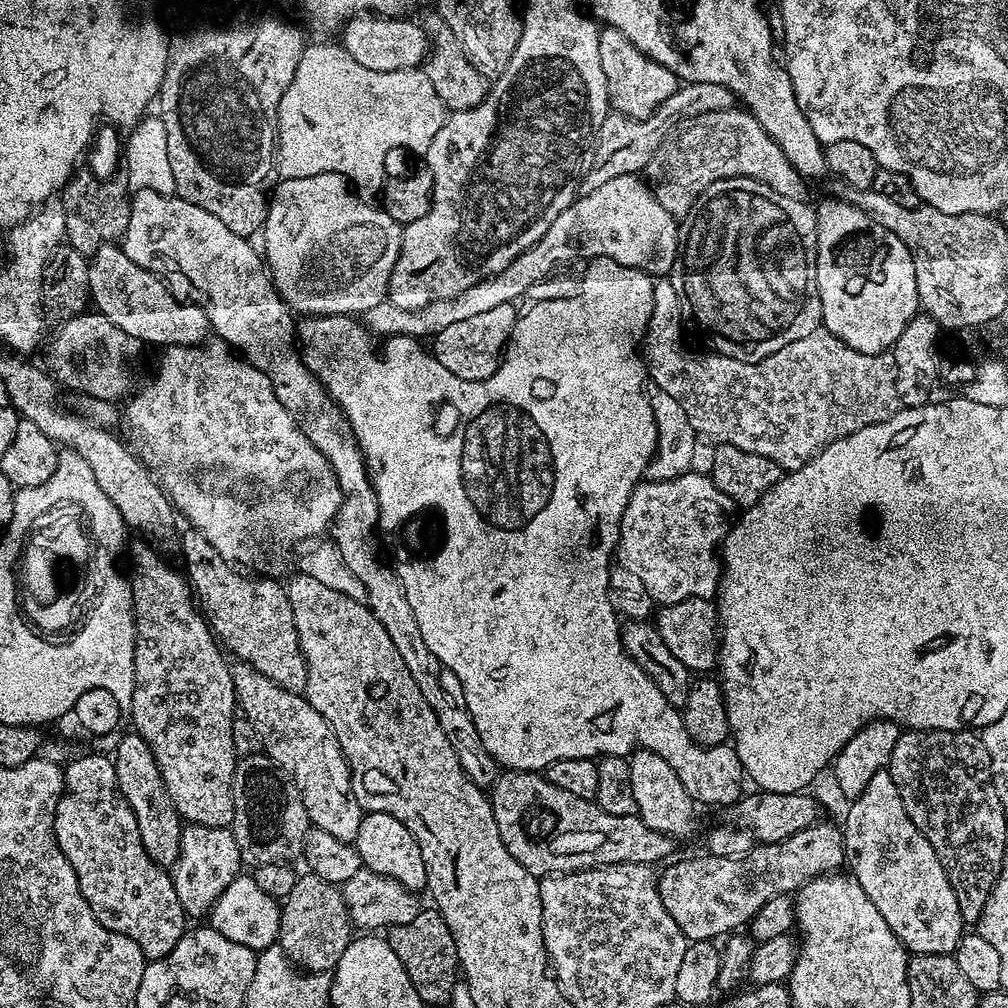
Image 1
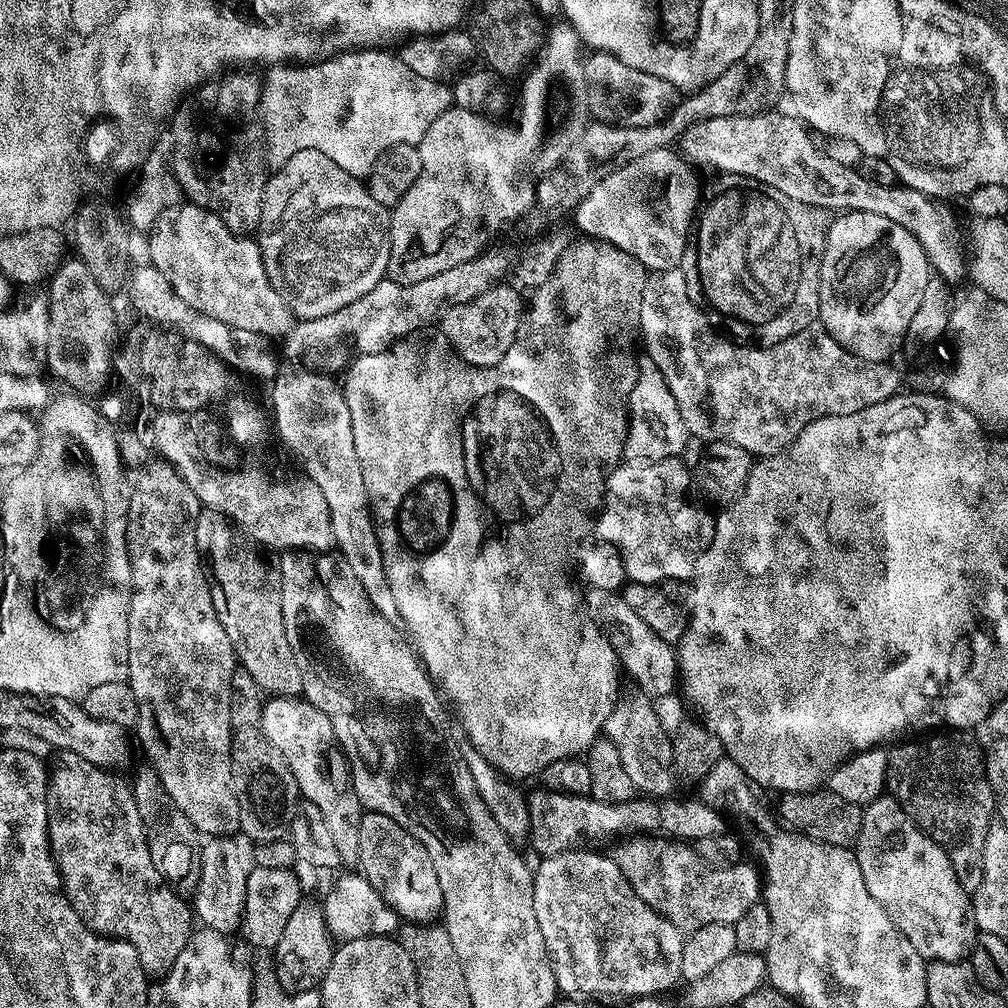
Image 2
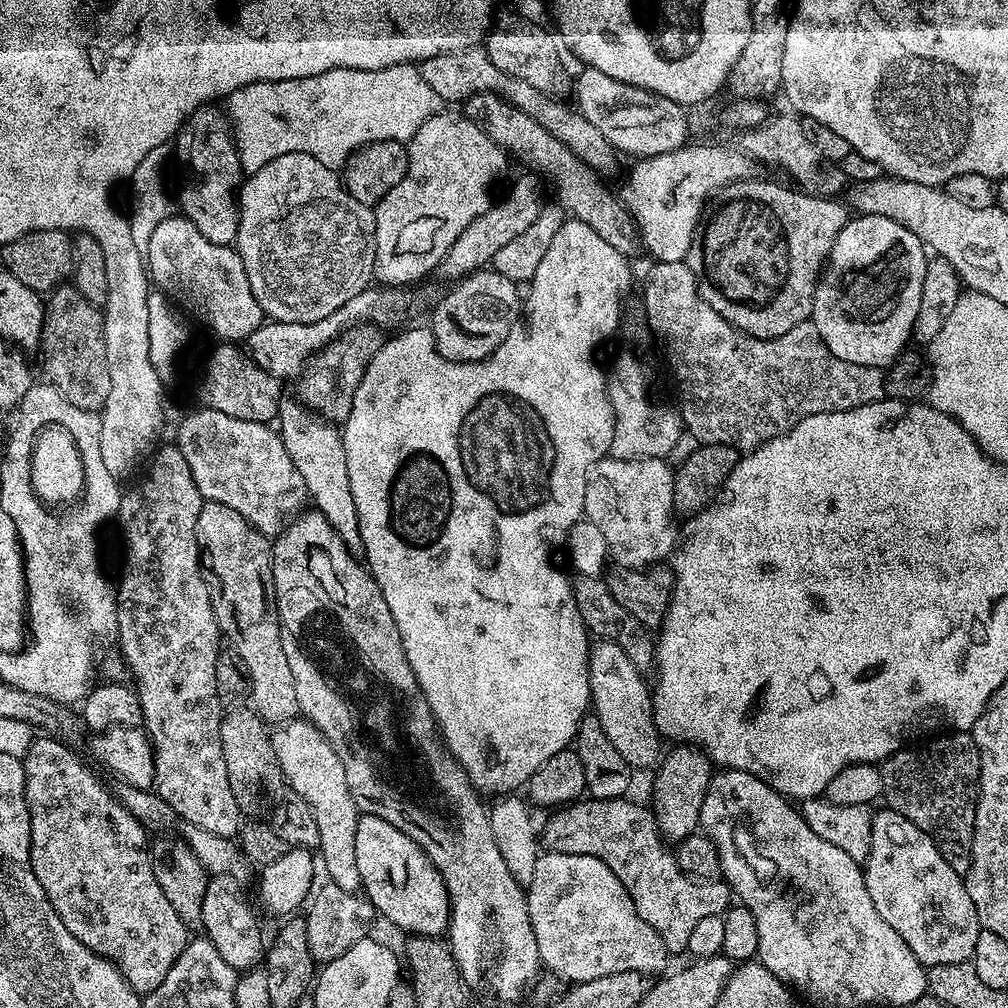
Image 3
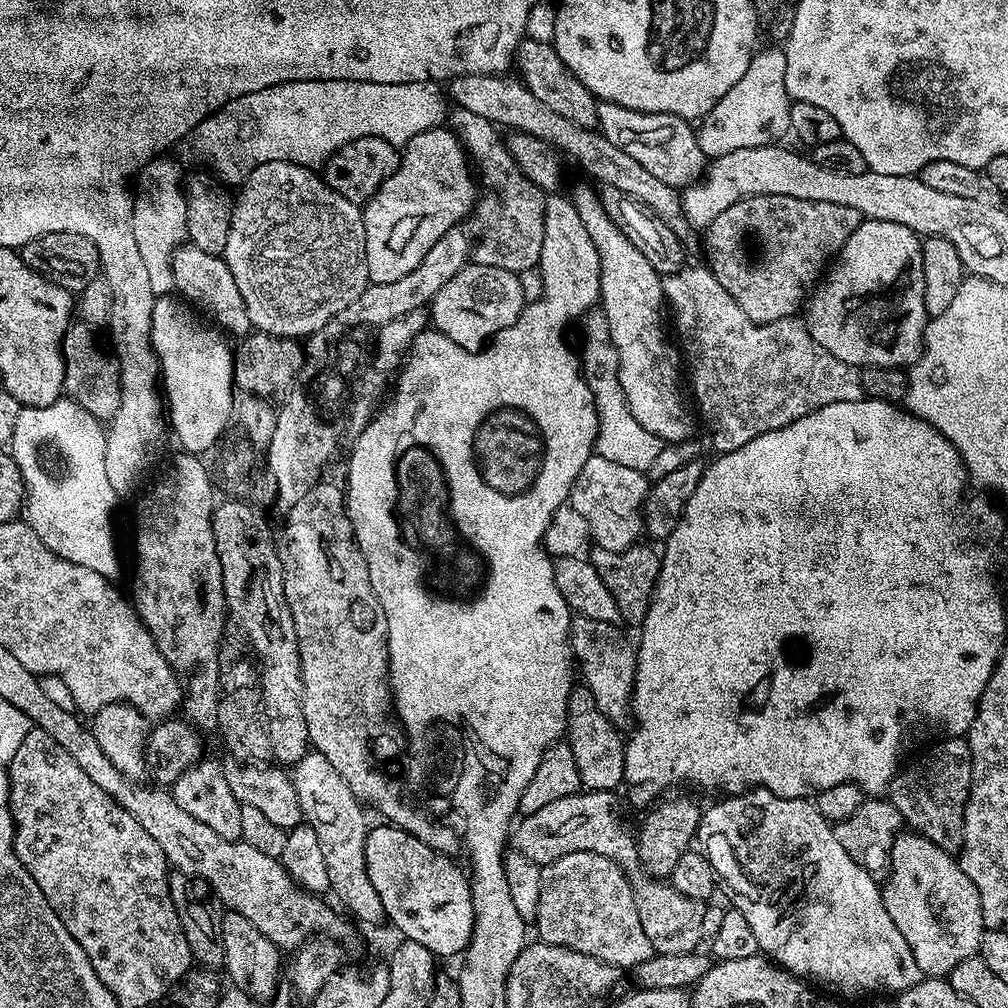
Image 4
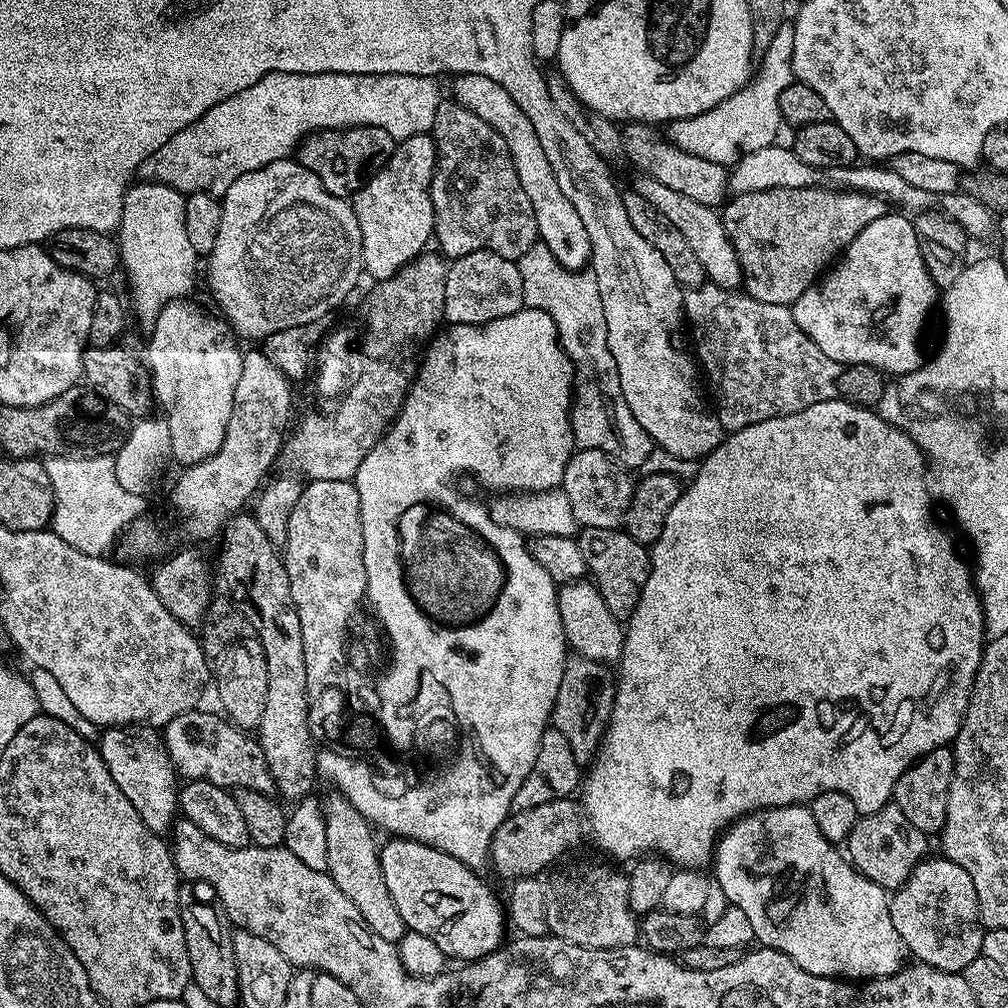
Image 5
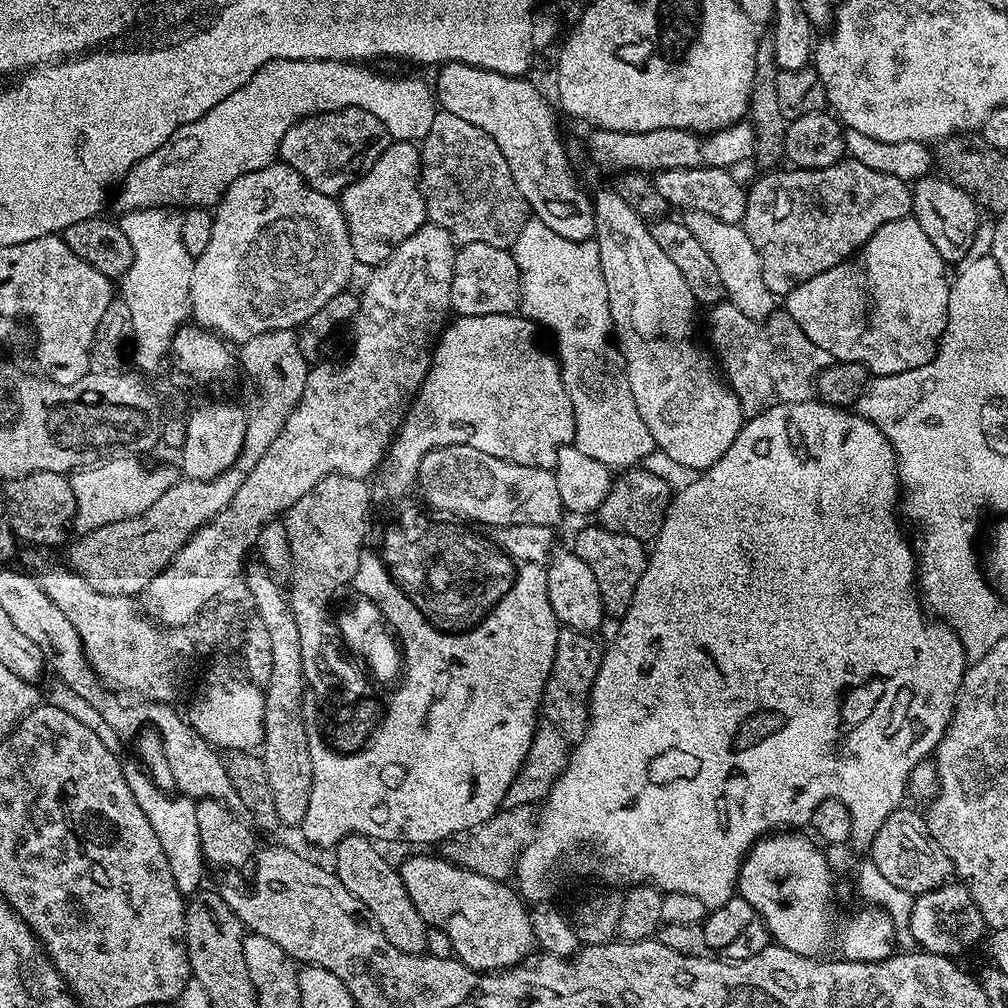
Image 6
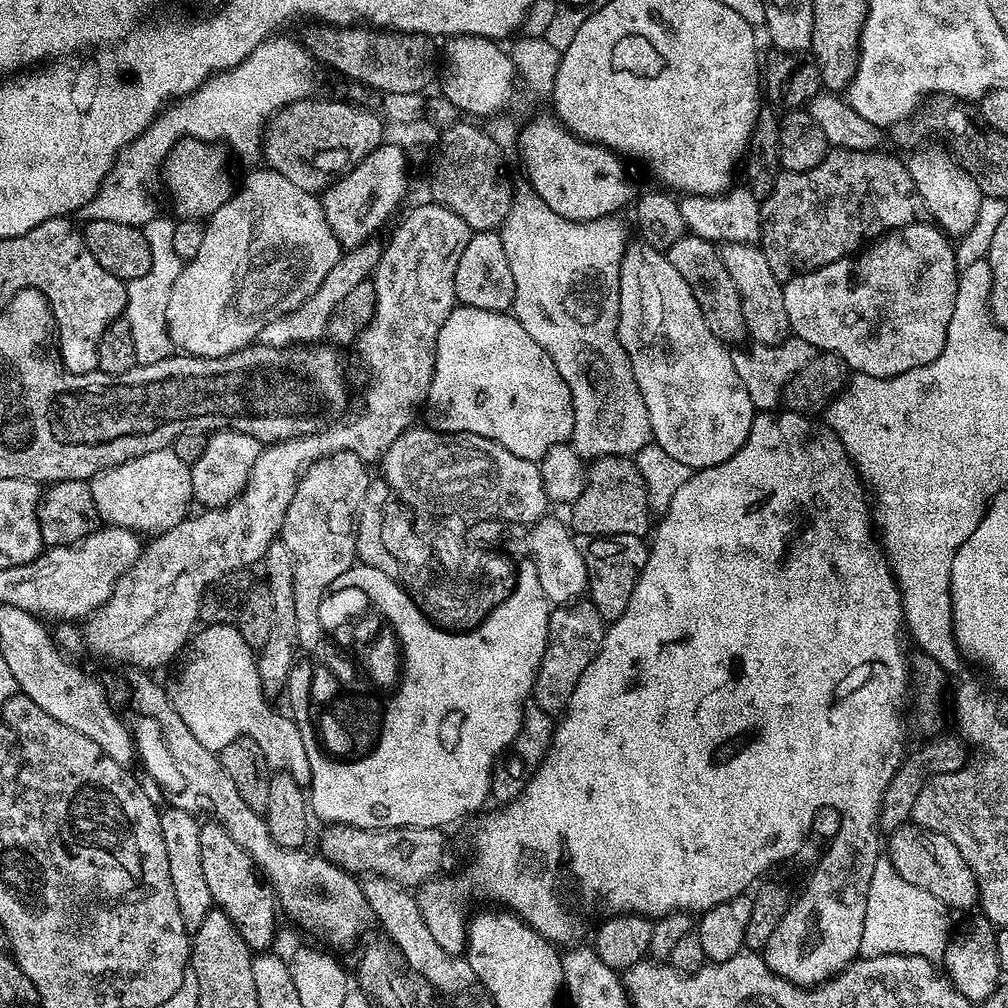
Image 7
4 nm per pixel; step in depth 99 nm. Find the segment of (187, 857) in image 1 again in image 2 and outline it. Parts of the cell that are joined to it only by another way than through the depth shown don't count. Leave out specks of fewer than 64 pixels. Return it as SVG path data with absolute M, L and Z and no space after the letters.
M231 835L214 836L205 839L198 848L198 875L196 886L191 893L191 911L195 919L200 920L205 929L221 934L232 934L242 924L242 901L244 887L248 881L249 869L244 868L244 860L240 857L240 848L232 841Z

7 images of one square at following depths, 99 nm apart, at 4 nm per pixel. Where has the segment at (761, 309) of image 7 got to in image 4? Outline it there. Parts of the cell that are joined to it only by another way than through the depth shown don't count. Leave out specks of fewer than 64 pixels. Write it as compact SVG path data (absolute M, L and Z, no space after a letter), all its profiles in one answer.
M515 75L457 76L451 81L450 88L452 88L450 100L455 107L480 114L501 129L530 134L534 138L551 144L557 152L573 156L594 179L600 180L601 185L614 186L614 190L618 190L623 196L637 200L641 208L651 212L657 220L661 220L675 236L687 237L690 225L684 216L682 196L677 189L671 188L666 182L658 182L658 178L654 178L650 170L638 166L638 161L630 158L630 154L618 150L618 146L614 146L614 142L607 140L603 132L578 126L562 118L562 114L550 110L546 102L538 102L538 98L534 98L532 91Z

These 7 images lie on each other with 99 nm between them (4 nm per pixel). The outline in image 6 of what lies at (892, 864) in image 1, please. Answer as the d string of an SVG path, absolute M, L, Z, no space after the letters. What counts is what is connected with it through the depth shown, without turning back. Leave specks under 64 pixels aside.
M949 882L913 899L908 930L923 951L958 958L979 939L983 939L986 925L967 888L961 883Z

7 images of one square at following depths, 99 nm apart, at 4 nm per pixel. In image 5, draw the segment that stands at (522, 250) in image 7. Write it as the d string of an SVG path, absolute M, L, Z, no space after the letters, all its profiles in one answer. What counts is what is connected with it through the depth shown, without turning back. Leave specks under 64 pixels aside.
M542 242L530 246L530 250L522 254L518 263L522 274L525 305L542 310L550 314L550 318L554 318L556 337L560 339L560 344L572 363L574 373L572 438L575 447L602 450L611 460L615 460L617 464L628 470L643 469L646 458L650 458L654 445L646 434L646 430L638 426L638 418L630 414L630 406L626 406L626 398L622 394L622 386L618 378L618 366L614 362L614 354L610 354L608 349L606 318L602 314L602 298L598 294L598 282L592 277L591 271L563 268Z

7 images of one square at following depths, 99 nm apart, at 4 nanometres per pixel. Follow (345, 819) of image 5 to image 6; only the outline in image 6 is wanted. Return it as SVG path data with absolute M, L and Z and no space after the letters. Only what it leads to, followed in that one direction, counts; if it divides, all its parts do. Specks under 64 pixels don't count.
M350 835L344 837L334 849L336 865L334 871L346 890L354 894L366 906L368 916L380 933L398 950L406 954L423 953L427 946L429 927L425 924L422 914L410 902L410 894L400 878L399 871L379 852L377 845L367 836Z

